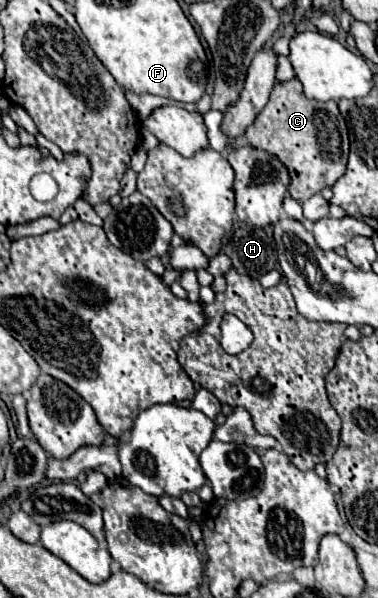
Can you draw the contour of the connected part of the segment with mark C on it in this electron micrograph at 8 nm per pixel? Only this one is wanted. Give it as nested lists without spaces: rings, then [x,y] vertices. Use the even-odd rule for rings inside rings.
[[[297,78],[275,84],[267,106],[247,128],[245,136],[255,148],[275,154],[291,174],[289,194],[295,200],[307,200],[323,188],[331,188],[343,174],[349,156],[349,134],[337,102],[309,100]]]

